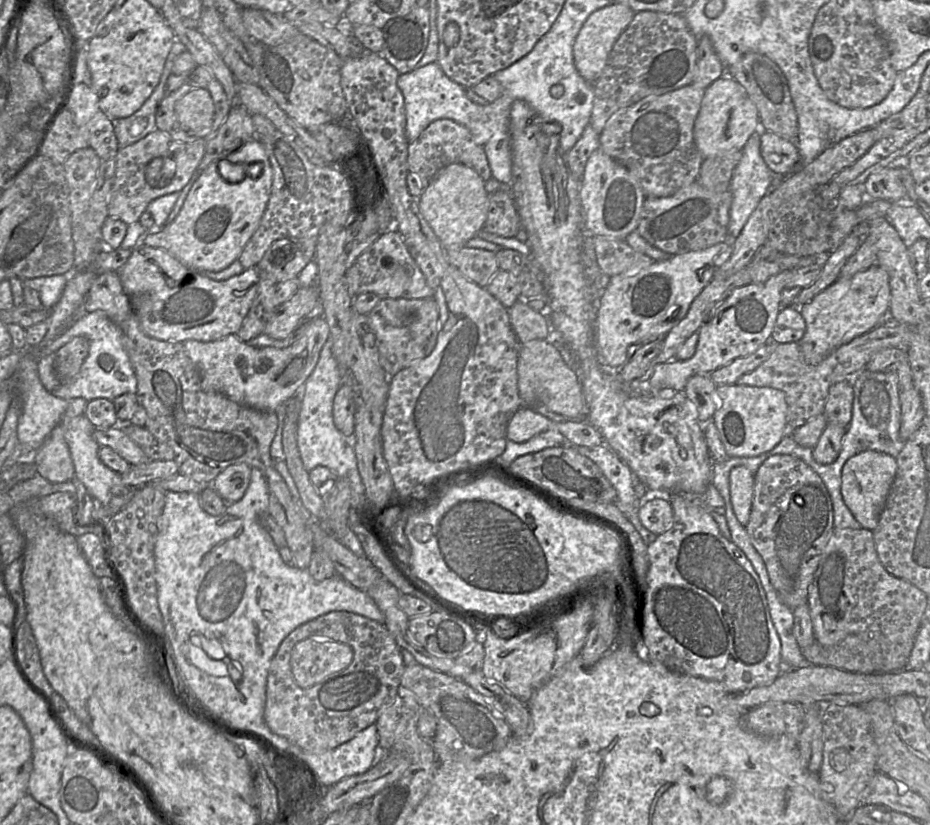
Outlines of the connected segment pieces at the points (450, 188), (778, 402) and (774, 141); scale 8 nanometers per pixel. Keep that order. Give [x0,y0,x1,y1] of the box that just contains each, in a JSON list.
[[418,163,489,248],[713,385,787,457],[760,130,800,176]]

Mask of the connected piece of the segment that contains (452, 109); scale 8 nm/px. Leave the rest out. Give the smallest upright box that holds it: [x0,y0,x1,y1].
[397,61,515,149]

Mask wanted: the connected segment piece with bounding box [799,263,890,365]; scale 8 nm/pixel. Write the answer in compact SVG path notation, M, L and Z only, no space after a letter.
M877 263L848 278L838 278L833 284L800 307L806 331L799 341L805 361L820 363L836 348L849 343L879 324L889 323L889 275Z

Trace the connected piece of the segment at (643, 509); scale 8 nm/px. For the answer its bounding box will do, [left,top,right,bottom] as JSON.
[638,495,674,535]

